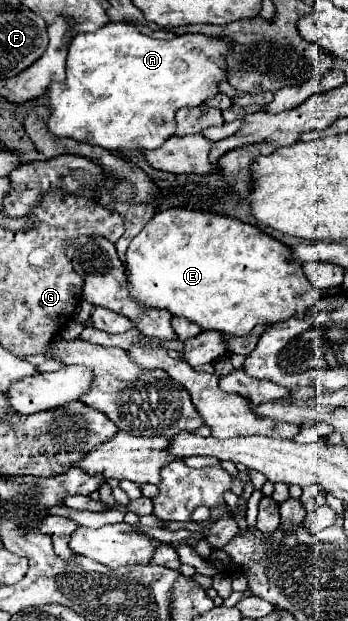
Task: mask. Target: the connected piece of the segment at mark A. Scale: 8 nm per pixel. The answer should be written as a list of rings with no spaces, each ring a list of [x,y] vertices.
[[[108,22],[96,32],[80,32],[70,42],[66,80],[52,82],[46,90],[50,100],[50,118],[46,126],[50,134],[98,144],[110,152],[160,148],[166,138],[174,134],[174,114],[180,108],[200,106],[204,100],[218,94],[218,82],[226,80],[222,54],[226,54],[226,42],[214,42],[214,38],[198,34],[158,40],[138,32],[134,24],[126,22]]]

